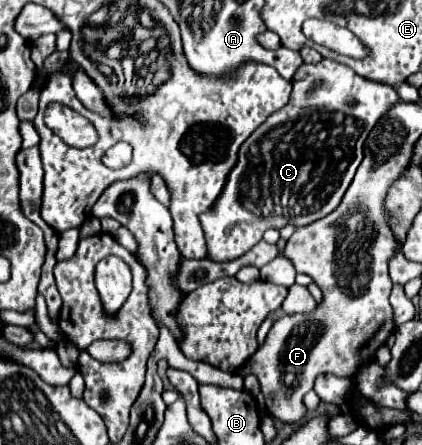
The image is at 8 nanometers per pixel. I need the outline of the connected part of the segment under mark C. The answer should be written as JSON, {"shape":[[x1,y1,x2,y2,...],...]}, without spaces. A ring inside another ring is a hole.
{"shape":[[323,58,319,64,303,64,297,74,293,76,293,92,291,92,291,100,285,104,285,108,281,108,279,112,273,112,245,142,243,146,239,148,239,158,237,158,237,164,235,168,231,170,229,178,227,178,227,184,219,196,219,200,215,202,215,208,211,208,211,212,205,212,199,216,201,220,201,226,205,230,205,240,207,240,207,258,209,260,215,260,215,262,227,262,227,260,235,260,239,258,241,254,245,254,249,248,253,248,263,232,267,228,281,228,285,224,293,224,293,226,307,226,319,218,325,218,327,214,331,214,339,204,341,204,341,198,343,194,347,192,353,176,355,176,355,170,359,166,359,162,363,160,363,142,367,138,367,134,371,132,371,128,377,124,377,120,387,112,389,106,393,106,395,102,399,100,397,92,393,86,387,86,387,84,377,84,377,82,371,82,371,80,365,80,363,76,355,74,349,66,345,64,339,64,335,60,329,60,329,58]]}

